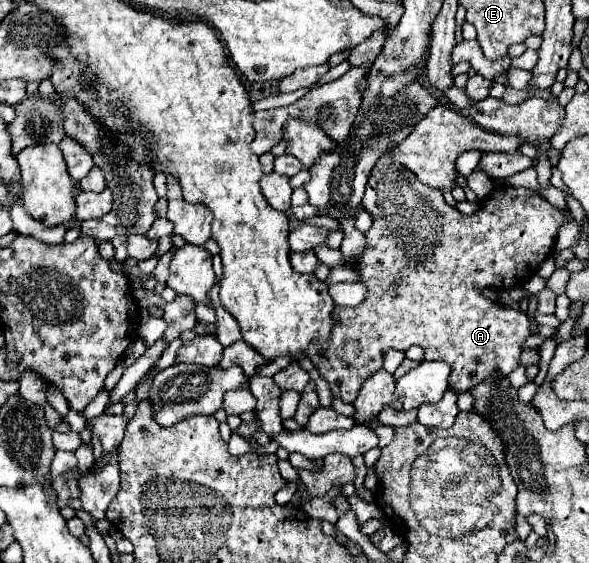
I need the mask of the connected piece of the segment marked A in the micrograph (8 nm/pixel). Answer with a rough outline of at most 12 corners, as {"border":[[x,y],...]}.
{"border":[[377,159],[357,263],[307,357],[355,401],[385,349],[421,345],[471,391],[517,369],[523,287],[573,219],[497,187],[465,217]]}

